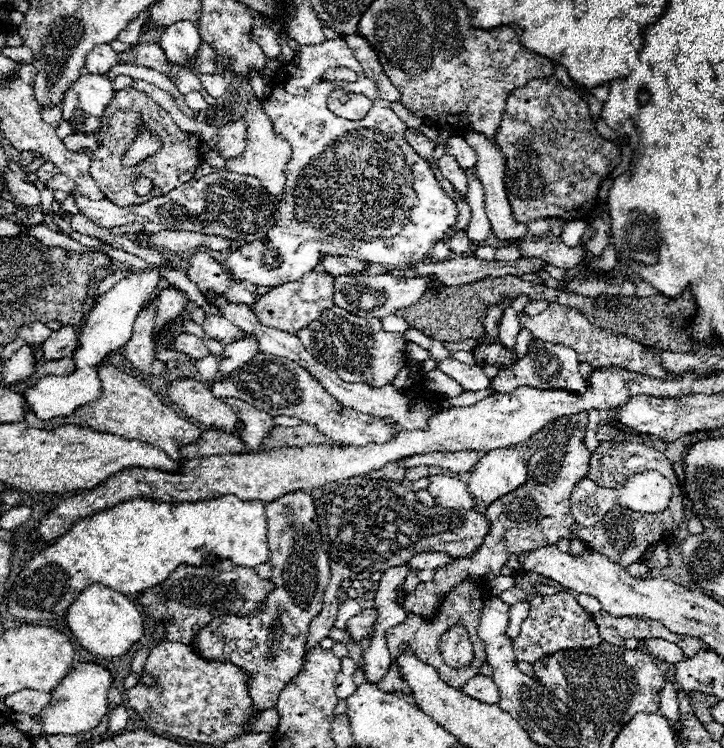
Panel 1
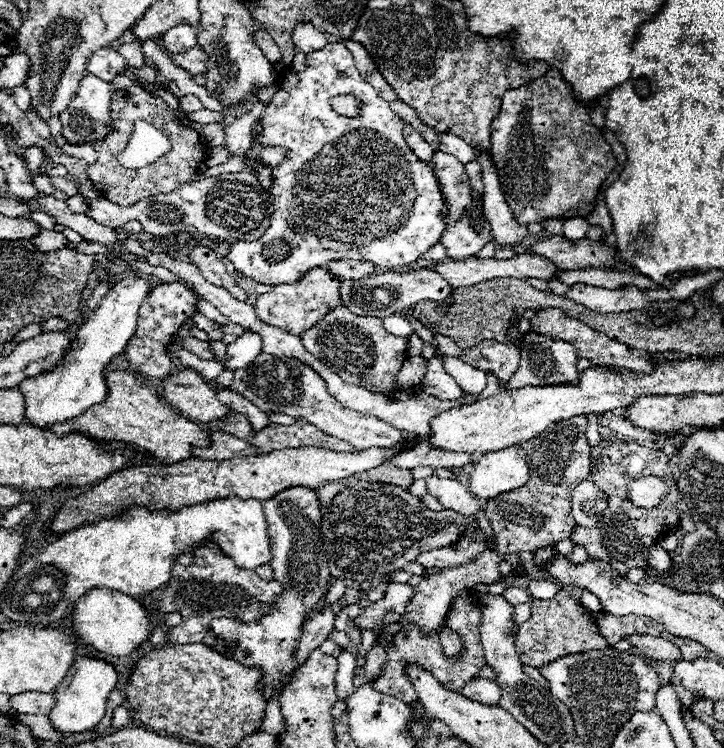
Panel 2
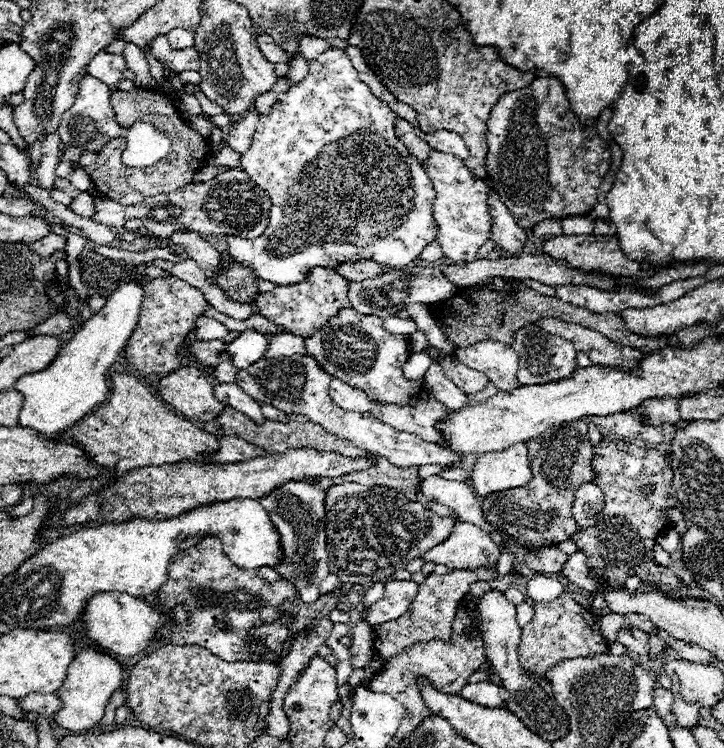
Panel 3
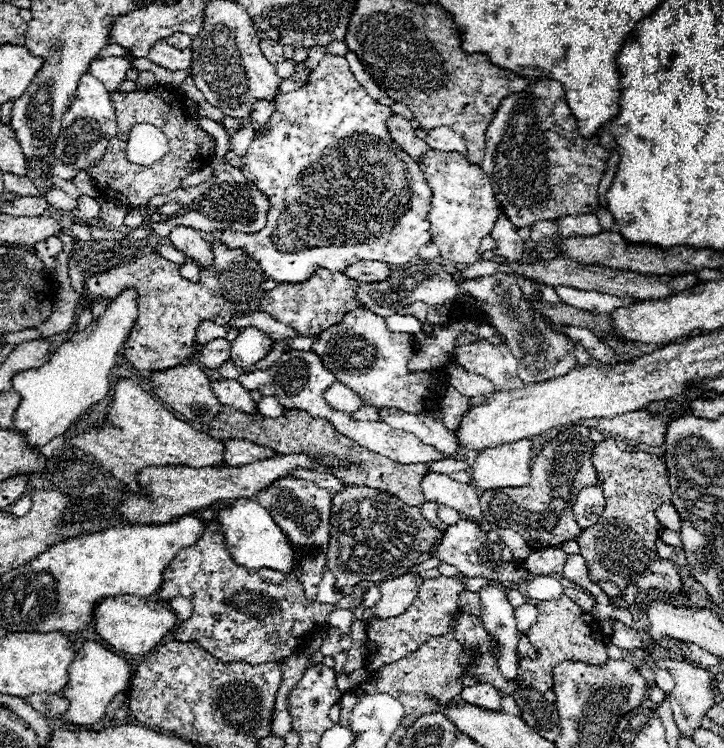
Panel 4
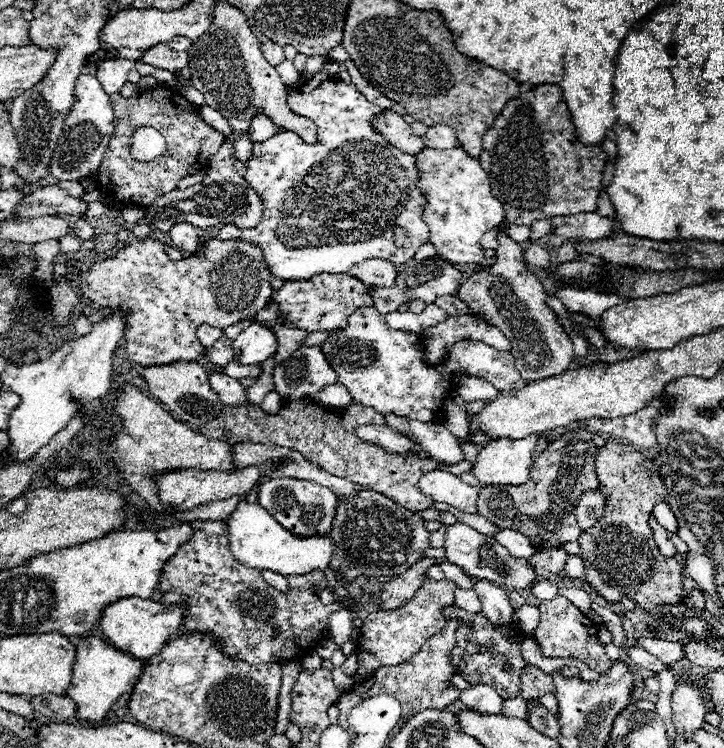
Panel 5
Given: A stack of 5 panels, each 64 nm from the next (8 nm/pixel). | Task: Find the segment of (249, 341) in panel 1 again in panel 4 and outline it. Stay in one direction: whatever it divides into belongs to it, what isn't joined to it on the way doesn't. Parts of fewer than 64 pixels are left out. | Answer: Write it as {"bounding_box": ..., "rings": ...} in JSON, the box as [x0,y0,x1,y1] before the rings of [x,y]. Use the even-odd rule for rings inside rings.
{"bounding_box":[230,326,274,370],"rings":[[[254,326],[244,328],[244,330],[240,330],[238,338],[230,346],[232,348],[230,360],[236,366],[248,370],[252,364],[266,358],[266,354],[272,350],[272,344],[274,344],[274,340],[266,332],[254,328]]]}

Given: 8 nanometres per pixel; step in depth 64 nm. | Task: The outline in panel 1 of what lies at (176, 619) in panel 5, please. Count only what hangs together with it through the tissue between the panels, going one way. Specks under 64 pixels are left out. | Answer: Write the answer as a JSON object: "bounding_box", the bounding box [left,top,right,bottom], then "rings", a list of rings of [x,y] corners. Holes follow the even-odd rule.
{"bounding_box":[66,584,144,656],"rings":[[[100,584],[88,586],[82,596],[74,600],[74,604],[66,612],[66,622],[74,638],[86,650],[100,656],[122,656],[134,646],[134,642],[144,636],[144,618],[134,600]]]}

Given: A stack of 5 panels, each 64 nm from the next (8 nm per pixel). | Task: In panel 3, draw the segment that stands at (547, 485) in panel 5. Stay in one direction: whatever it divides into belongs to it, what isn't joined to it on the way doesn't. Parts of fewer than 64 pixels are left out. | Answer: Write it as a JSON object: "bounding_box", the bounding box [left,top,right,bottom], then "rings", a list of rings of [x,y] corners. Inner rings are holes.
{"bounding_box":[482,422,594,550],"rings":[[[586,422],[562,424],[532,458],[532,482],[514,490],[490,492],[482,498],[482,512],[486,520],[500,528],[500,532],[512,534],[516,542],[526,550],[542,546],[556,546],[570,540],[578,532],[578,524],[572,518],[574,492],[588,482],[594,482],[592,470],[592,444],[588,444]]]}

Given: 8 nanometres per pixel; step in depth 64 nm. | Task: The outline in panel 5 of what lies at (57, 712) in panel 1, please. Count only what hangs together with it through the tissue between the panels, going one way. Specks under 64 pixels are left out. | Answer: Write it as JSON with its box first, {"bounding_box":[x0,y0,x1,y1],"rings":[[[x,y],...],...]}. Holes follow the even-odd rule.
{"bounding_box":[66,636,144,720],"rings":[[[98,636],[86,638],[78,648],[76,648],[76,660],[72,664],[72,684],[66,692],[68,698],[72,698],[78,706],[78,718],[82,720],[102,720],[112,704],[124,694],[130,692],[132,686],[138,682],[142,676],[144,660],[130,658],[122,650],[114,648],[112,644],[104,642]]]}

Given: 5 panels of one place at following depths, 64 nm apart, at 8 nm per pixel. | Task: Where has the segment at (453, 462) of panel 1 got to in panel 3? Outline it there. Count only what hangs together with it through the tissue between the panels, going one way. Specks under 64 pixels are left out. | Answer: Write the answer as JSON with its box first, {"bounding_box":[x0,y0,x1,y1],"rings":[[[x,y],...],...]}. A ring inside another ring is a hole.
{"bounding_box":[236,356,460,468],"rings":[[[280,356],[278,360],[258,360],[254,366],[240,370],[236,374],[236,384],[258,404],[270,402],[276,408],[280,408],[286,414],[304,414],[316,424],[322,424],[328,432],[334,432],[336,436],[342,436],[350,440],[354,446],[364,448],[372,454],[388,458],[392,464],[398,464],[400,468],[408,466],[424,466],[424,464],[458,464],[460,456],[456,456],[448,448],[440,448],[436,444],[424,442],[414,434],[408,432],[398,432],[390,428],[388,424],[376,420],[376,418],[362,418],[360,414],[354,412],[344,412],[336,404],[332,404],[328,396],[328,386],[330,386],[330,374],[324,372],[314,356]]]}

